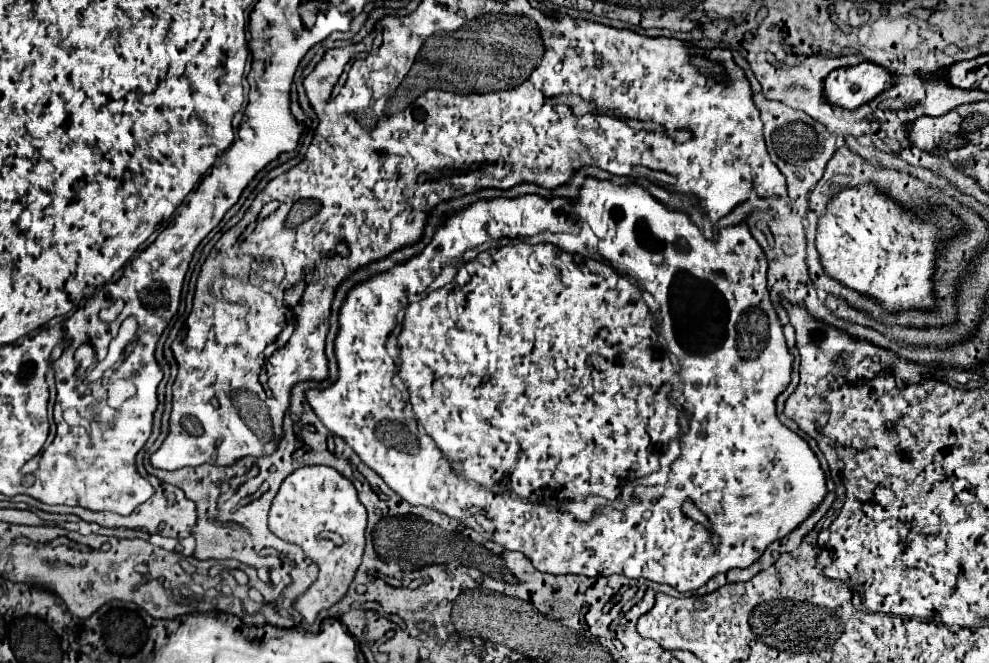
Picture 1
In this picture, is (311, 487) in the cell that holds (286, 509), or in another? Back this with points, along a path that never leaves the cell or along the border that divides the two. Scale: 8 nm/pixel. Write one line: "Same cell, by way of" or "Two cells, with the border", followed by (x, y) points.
Same cell, by way of (302, 499)

